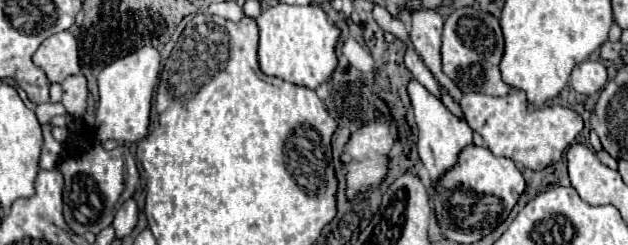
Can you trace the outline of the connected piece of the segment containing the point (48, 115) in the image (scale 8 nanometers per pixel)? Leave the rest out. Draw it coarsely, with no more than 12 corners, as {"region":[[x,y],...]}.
{"region":[[62,103],[38,104],[34,111],[41,125],[67,113]]}

